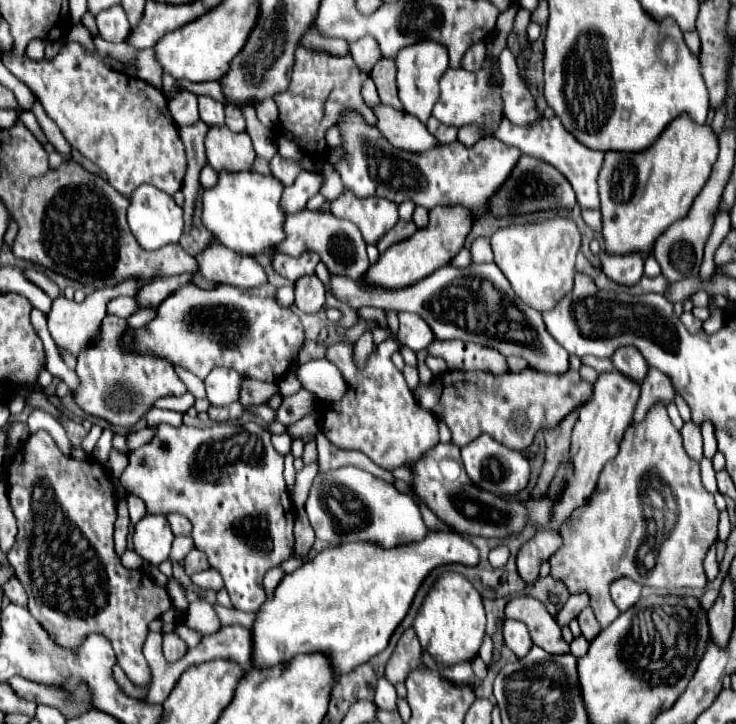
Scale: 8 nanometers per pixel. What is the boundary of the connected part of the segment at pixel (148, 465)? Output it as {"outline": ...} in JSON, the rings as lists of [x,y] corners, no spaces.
{"outline":[[[248,421],[248,423],[218,423],[218,425],[212,425],[212,427],[188,427],[188,425],[172,427],[172,425],[158,425],[158,435],[152,439],[152,443],[144,445],[144,447],[140,447],[136,451],[132,451],[128,459],[130,459],[130,463],[128,463],[128,467],[124,469],[124,473],[118,479],[120,485],[128,493],[138,495],[146,503],[146,511],[152,513],[152,515],[166,515],[166,513],[182,513],[182,515],[186,515],[190,519],[190,523],[192,523],[192,537],[194,537],[196,549],[200,549],[202,553],[206,553],[210,567],[216,569],[222,575],[224,587],[226,587],[226,591],[228,591],[234,607],[240,609],[240,611],[256,613],[262,607],[262,603],[266,601],[262,579],[264,579],[264,575],[266,575],[268,569],[284,563],[292,555],[292,537],[294,537],[292,535],[294,505],[290,501],[288,507],[284,507],[284,503],[288,501],[288,497],[286,497],[286,483],[284,483],[284,475],[282,475],[284,473],[284,457],[274,449],[274,445],[270,441],[268,429],[260,427],[254,421]]]}

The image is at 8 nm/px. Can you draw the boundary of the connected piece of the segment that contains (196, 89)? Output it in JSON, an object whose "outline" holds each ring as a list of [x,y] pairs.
{"outline":[[[179,80],[179,87],[183,91],[189,91],[195,95],[210,95],[214,97],[216,101],[224,103],[226,105],[226,97],[224,97],[224,91],[222,91],[222,85],[218,81],[209,81],[202,83],[193,83],[187,80]]]}

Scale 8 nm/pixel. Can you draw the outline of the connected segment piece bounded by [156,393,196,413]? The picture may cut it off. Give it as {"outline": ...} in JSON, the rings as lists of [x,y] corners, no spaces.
{"outline":[[[186,393],[182,397],[172,397],[172,399],[160,399],[156,401],[156,407],[162,407],[162,409],[174,409],[174,411],[180,411],[180,413],[186,413],[192,405],[194,405],[194,395],[192,393]]]}

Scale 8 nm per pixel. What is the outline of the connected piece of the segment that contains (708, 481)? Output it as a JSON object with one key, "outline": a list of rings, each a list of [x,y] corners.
{"outline":[[[702,459],[700,461],[700,467],[702,467],[702,483],[704,483],[704,487],[710,491],[710,493],[716,493],[718,491],[718,487],[716,487],[716,479],[714,479],[714,467],[712,467],[712,461],[710,459]]]}

